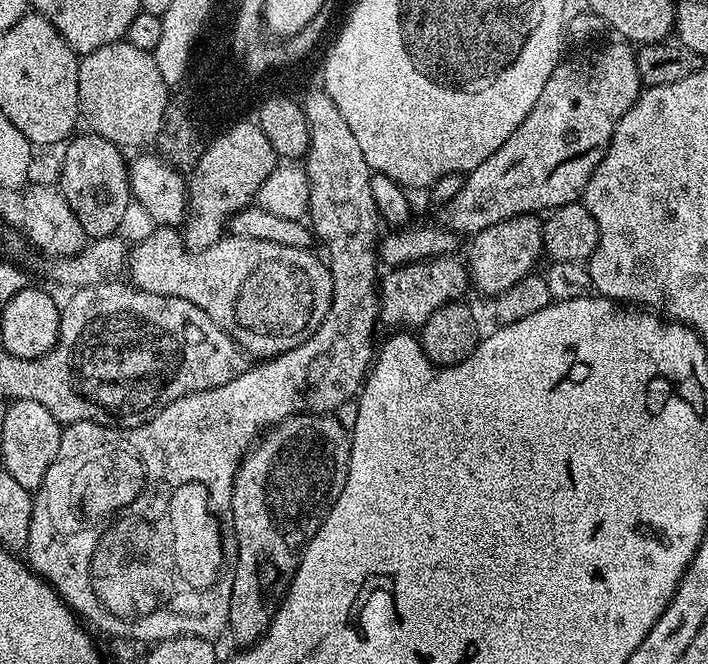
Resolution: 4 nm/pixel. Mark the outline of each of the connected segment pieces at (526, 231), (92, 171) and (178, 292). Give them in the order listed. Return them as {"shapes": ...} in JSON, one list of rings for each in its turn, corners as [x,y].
{"shapes":[[[[536,214],[515,216],[475,233],[466,259],[471,287],[477,288],[484,296],[495,298],[510,290],[514,282],[526,278],[533,271],[532,263],[544,252],[541,223],[541,217]]],[[[91,130],[85,133],[85,136],[73,135],[67,141],[58,187],[70,210],[74,210],[74,218],[82,222],[85,237],[111,236],[117,231],[119,220],[133,199],[132,187],[128,185],[129,161],[124,160],[125,153],[114,142]]],[[[160,226],[150,233],[148,238],[137,243],[127,253],[126,272],[132,275],[130,277],[131,283],[137,288],[146,290],[150,294],[186,298],[186,302],[194,302],[194,306],[198,306],[198,310],[206,310],[206,314],[210,314],[212,321],[218,326],[222,326],[222,330],[226,330],[226,334],[230,334],[233,342],[239,344],[249,357],[271,358],[277,356],[279,352],[289,352],[292,348],[296,348],[302,342],[309,340],[318,330],[318,326],[326,318],[326,314],[330,310],[332,305],[332,273],[328,271],[327,263],[321,257],[319,260],[314,253],[315,251],[306,248],[278,246],[278,242],[258,242],[258,238],[238,238],[237,236],[229,235],[225,235],[214,246],[210,246],[206,250],[193,252],[184,247],[183,235],[175,227]]]]}

